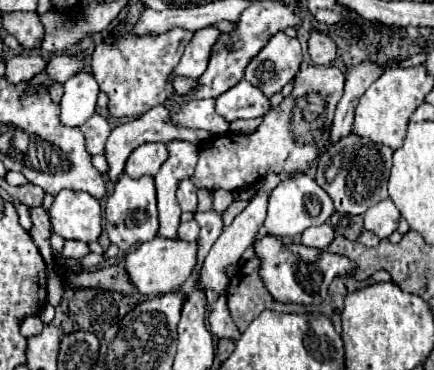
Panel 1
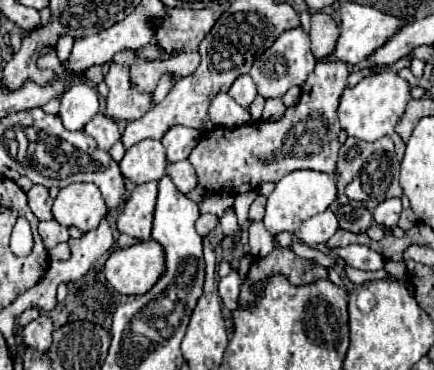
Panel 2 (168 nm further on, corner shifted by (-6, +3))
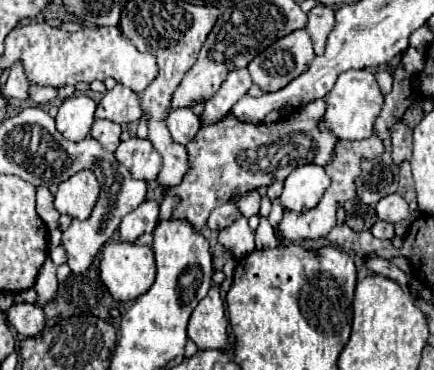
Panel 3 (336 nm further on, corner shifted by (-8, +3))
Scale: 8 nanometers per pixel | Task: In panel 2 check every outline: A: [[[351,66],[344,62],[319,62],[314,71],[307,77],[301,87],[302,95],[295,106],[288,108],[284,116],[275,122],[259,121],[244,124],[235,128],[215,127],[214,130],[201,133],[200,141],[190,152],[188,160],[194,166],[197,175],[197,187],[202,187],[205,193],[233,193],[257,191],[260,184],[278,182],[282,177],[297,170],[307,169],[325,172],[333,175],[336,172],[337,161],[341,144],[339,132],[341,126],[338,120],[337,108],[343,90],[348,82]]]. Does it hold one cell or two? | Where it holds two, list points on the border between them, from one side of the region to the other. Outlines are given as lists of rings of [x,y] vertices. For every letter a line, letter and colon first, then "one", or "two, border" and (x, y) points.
A: one

